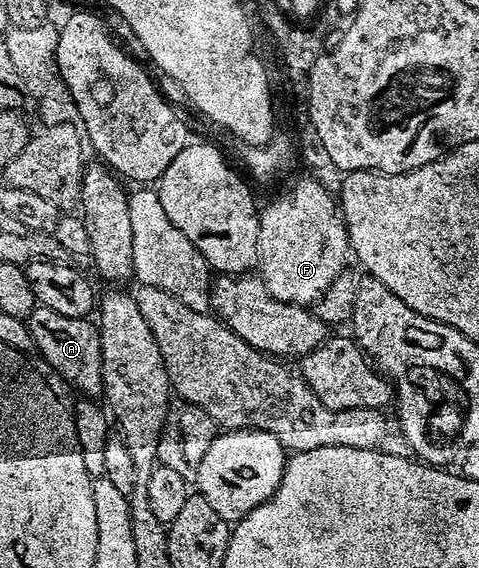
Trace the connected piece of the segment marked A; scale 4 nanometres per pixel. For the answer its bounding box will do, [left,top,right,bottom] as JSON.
[28,305,104,397]

